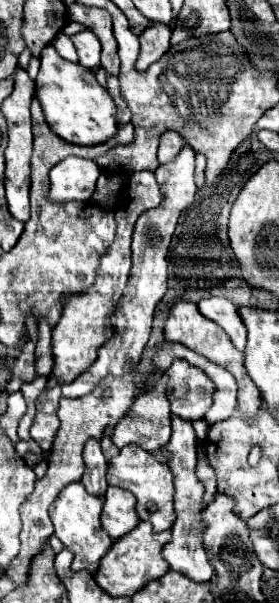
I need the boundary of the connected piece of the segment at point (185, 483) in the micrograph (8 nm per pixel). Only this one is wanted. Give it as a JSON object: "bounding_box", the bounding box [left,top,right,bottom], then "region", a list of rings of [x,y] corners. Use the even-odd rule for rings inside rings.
{"bounding_box":[163,417,213,581],"region":[[[171,417],[171,439],[165,445],[165,451],[169,453],[169,467],[173,471],[173,483],[175,483],[175,513],[177,519],[171,527],[171,541],[163,547],[163,559],[169,563],[169,567],[193,581],[209,581],[213,575],[213,567],[209,563],[207,551],[203,547],[203,533],[205,533],[205,521],[203,521],[203,495],[205,487],[199,481],[195,467],[197,467],[197,451],[195,451],[195,431],[189,421],[183,421],[179,417]]]}

